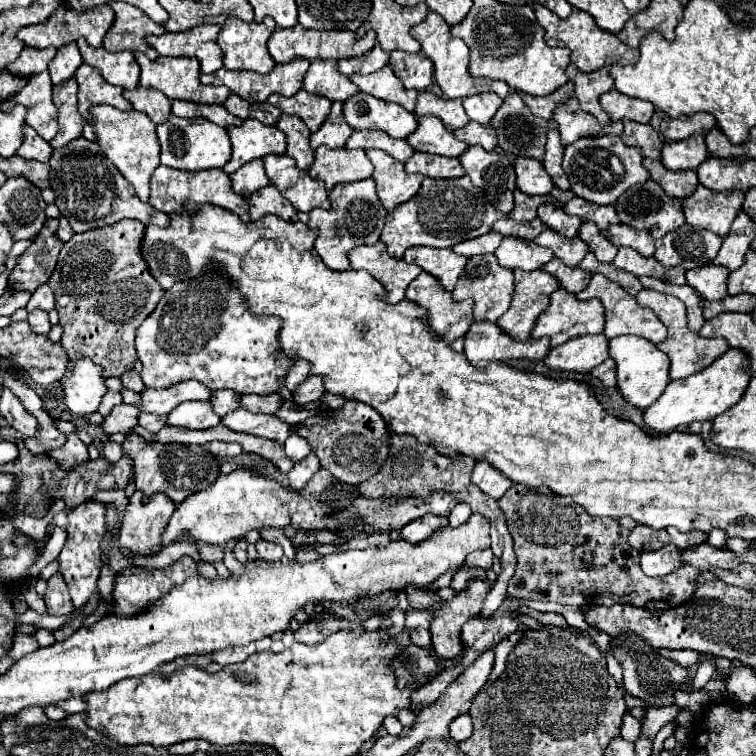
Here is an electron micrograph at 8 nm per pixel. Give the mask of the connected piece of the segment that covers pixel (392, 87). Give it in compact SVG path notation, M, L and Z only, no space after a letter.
M390 65L382 67L376 73L368 73L368 75L352 73L350 81L356 83L364 93L370 93L370 95L374 95L378 99L384 99L384 101L394 101L410 113L414 111L418 91L416 89L404 89L402 81L394 75Z

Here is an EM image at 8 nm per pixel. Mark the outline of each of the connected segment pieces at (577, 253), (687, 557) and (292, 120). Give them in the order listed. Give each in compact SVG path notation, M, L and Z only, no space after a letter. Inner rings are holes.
M544 229L536 239L534 239L536 245L542 245L542 247L548 247L554 251L554 255L558 259L562 259L568 267L576 267L582 257L590 251L588 245L584 245L584 241L580 241L580 237L564 237L560 233L556 233L554 229Z
M700 543L698 547L690 547L682 551L682 559L688 565L694 565L698 571L704 571L708 567L720 567L720 569L736 569L742 561L726 547L712 547L710 543Z
M282 113L280 119L276 121L276 127L280 131L284 131L286 141L288 141L288 155L296 161L296 165L300 169L310 169L312 161L314 161L314 151L308 145L308 137L310 131L306 129L304 121L296 115L286 115Z

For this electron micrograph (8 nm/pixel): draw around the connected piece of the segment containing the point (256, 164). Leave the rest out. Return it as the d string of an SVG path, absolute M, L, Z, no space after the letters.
M254 159L254 161L246 163L244 167L240 167L236 173L230 175L230 181L232 181L234 191L242 197L250 197L254 191L258 191L270 183L270 179L264 173L262 159Z

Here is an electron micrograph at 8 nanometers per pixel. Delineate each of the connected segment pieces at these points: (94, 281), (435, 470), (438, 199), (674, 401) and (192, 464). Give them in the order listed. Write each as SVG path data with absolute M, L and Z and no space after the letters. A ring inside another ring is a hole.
M124 219L102 229L74 233L74 237L62 245L56 269L48 279L56 297L60 325L64 327L60 343L68 357L88 357L96 365L102 365L108 377L122 377L134 369L138 359L134 333L164 295L140 257L140 237L144 237L144 229L140 221Z
M392 433L388 461L376 475L372 475L368 481L362 481L358 485L358 489L360 489L360 495L364 495L364 497L428 497L436 491L446 491L446 493L454 495L458 501L469 503L473 513L481 513L489 518L491 549L493 554L498 556L502 570L498 573L496 581L492 583L492 593L488 593L488 597L484 599L482 611L478 613L482 619L486 619L502 605L502 601L506 597L506 587L508 587L508 581L514 575L514 567L516 567L516 555L512 549L512 535L508 533L504 513L498 503L494 503L497 502L496 500L484 495L476 485L472 485L472 481L470 481L472 469L474 469L474 461L470 457L460 457L460 461L456 461L456 457L444 457L430 445L424 445L410 435Z
M468 175L460 179L424 179L420 191L406 201L404 205L396 207L392 213L386 215L386 223L380 235L380 241L388 245L388 253L392 257L402 259L404 251L408 247L416 245L428 245L428 247L454 247L460 241L480 237L492 229L492 223L500 217L512 217L516 221L532 221L536 215L538 205L542 203L554 203L556 207L562 207L560 201L552 197L528 197L522 191L516 189L514 193L514 209L512 213L500 213L494 209L494 205L484 197L480 189L476 189Z
M728 349L706 369L690 377L670 381L666 391L660 395L660 399L644 411L644 421L648 427L660 433L674 431L680 425L686 427L694 421L710 421L740 401L740 397L744 395L748 387L750 377L752 377L752 371L748 373L748 355L740 349Z
M128 433L122 451L134 459L134 473L136 473L136 487L144 495L152 493L166 493L174 503L182 503L192 493L206 489L220 477L220 459L212 457L202 445L180 445L180 443L148 443L144 437L136 433Z

